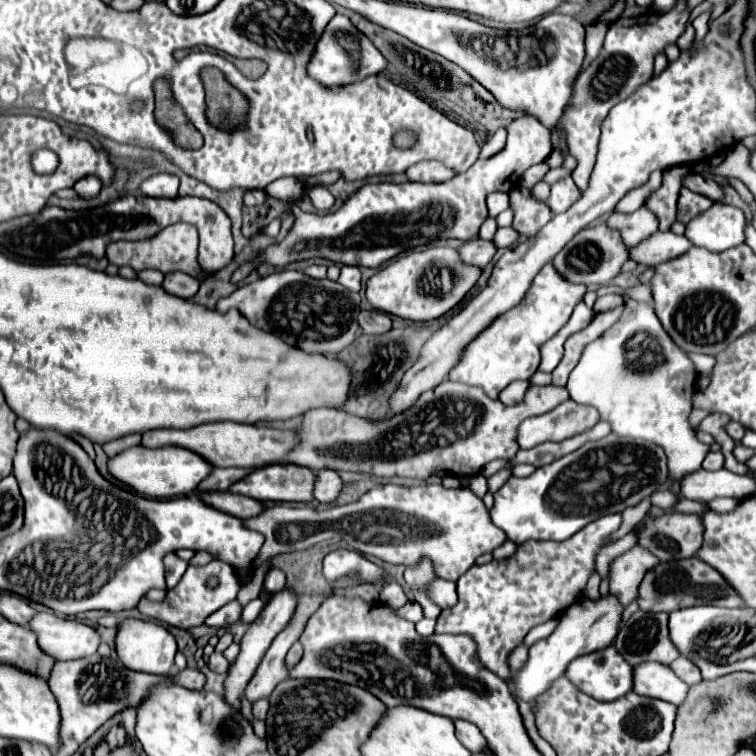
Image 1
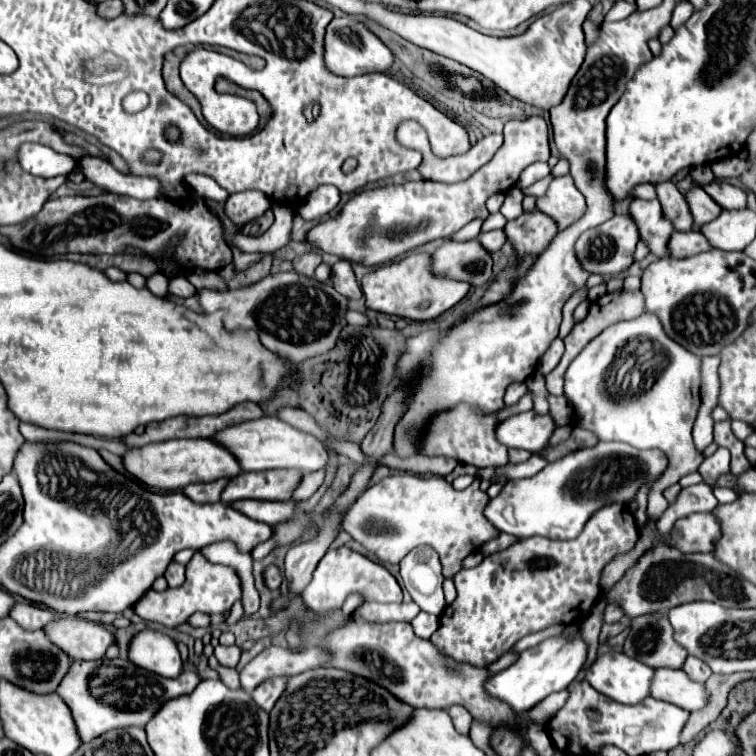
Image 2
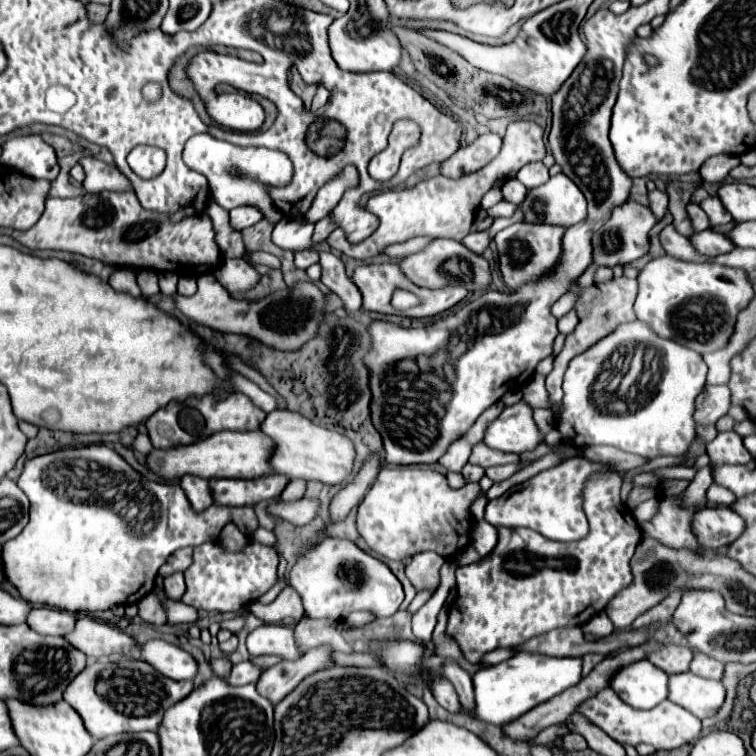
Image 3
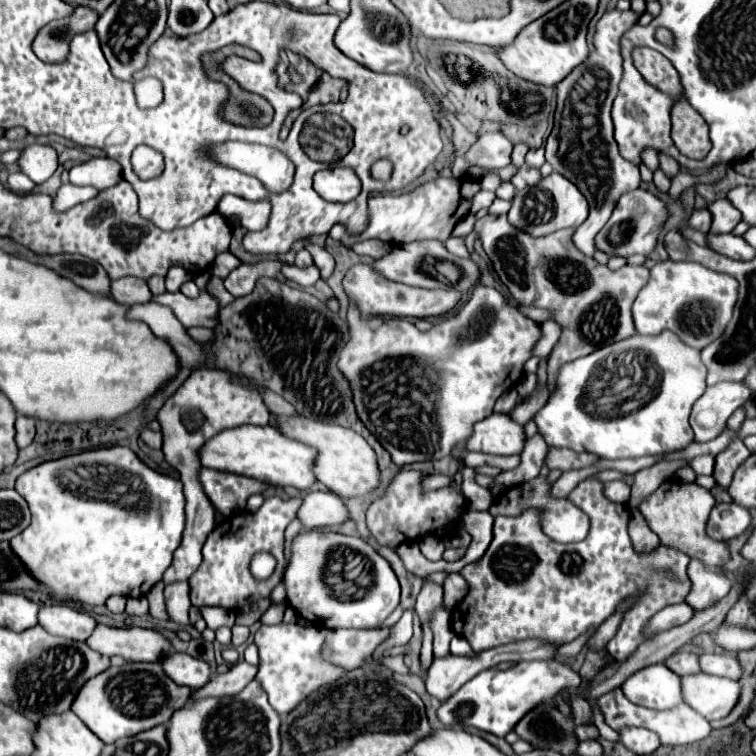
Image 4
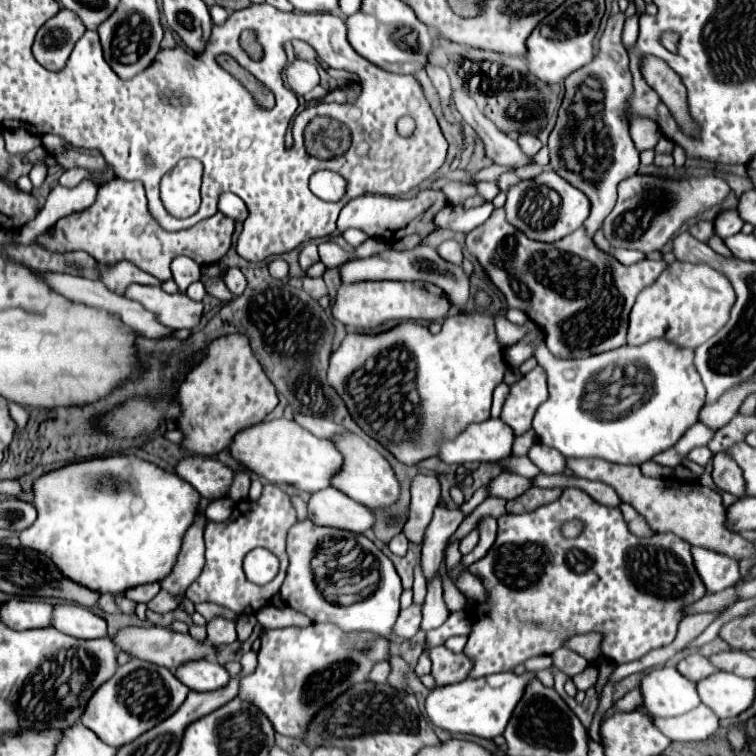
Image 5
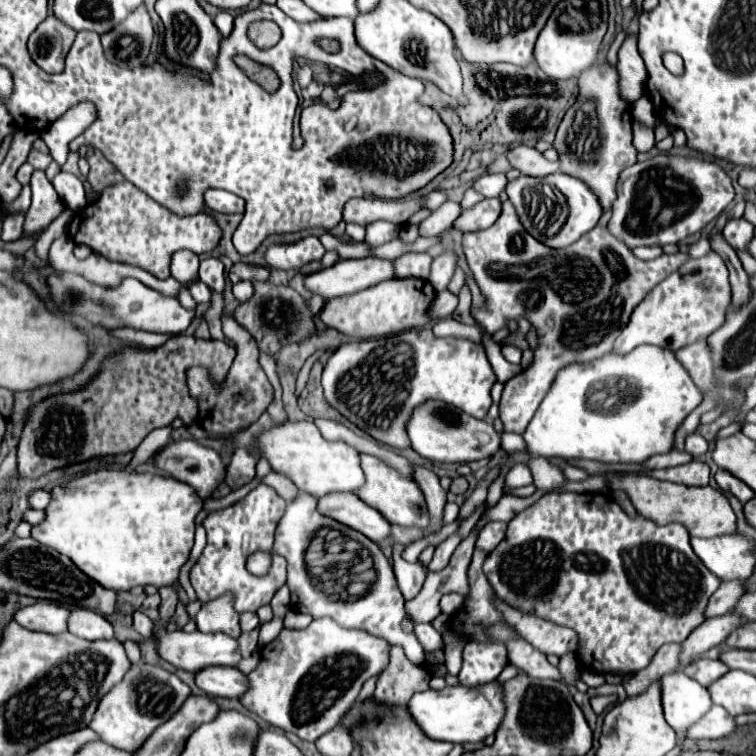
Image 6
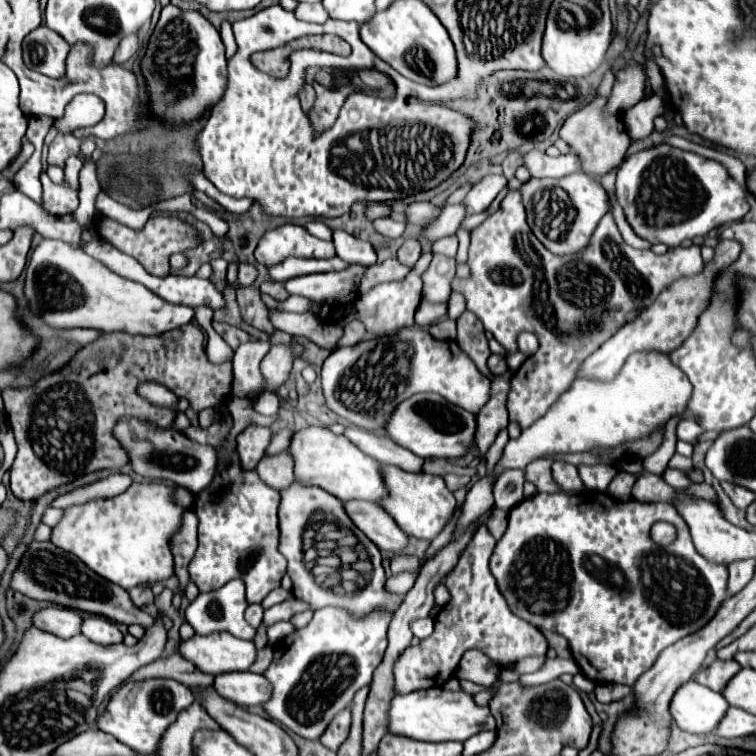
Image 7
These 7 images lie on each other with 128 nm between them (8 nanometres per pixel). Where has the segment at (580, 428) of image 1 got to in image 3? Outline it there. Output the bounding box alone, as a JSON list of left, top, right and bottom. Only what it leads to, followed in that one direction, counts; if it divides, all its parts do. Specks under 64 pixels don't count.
[484,400,542,452]

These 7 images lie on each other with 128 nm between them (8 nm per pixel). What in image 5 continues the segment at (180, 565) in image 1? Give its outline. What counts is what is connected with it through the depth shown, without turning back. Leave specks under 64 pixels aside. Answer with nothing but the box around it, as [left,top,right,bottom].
[148,590,180,612]

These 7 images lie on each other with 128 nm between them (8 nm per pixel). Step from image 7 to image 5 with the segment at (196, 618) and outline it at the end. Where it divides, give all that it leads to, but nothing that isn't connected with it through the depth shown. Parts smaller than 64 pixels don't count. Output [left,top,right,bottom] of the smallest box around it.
[206,616,236,644]

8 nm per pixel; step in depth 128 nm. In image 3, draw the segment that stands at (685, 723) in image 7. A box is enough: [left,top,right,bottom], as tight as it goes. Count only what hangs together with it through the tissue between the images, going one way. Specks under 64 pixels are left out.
[610,662,668,708]

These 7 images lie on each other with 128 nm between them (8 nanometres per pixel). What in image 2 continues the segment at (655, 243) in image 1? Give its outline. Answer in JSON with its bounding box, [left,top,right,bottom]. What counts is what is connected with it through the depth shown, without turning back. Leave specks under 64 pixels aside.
[672,232,712,258]

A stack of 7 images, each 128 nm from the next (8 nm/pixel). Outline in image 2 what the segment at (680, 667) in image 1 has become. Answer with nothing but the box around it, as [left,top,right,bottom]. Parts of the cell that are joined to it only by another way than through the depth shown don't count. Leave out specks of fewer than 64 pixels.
[684,656,712,682]

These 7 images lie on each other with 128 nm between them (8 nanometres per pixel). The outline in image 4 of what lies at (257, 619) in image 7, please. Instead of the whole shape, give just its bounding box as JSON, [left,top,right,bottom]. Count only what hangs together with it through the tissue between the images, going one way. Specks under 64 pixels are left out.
[232,626,250,648]

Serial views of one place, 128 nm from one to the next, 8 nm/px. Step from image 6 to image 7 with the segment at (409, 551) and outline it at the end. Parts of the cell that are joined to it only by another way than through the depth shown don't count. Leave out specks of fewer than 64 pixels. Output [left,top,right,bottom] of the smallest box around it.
[390,556,420,574]

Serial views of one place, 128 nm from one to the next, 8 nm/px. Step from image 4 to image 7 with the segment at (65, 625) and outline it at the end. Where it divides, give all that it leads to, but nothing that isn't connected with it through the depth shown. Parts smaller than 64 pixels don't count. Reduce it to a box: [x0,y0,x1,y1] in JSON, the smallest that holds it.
[82,616,124,644]

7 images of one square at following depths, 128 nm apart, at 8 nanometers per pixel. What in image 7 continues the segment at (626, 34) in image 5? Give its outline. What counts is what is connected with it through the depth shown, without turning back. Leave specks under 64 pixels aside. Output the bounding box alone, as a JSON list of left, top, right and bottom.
[606,64,644,116]

